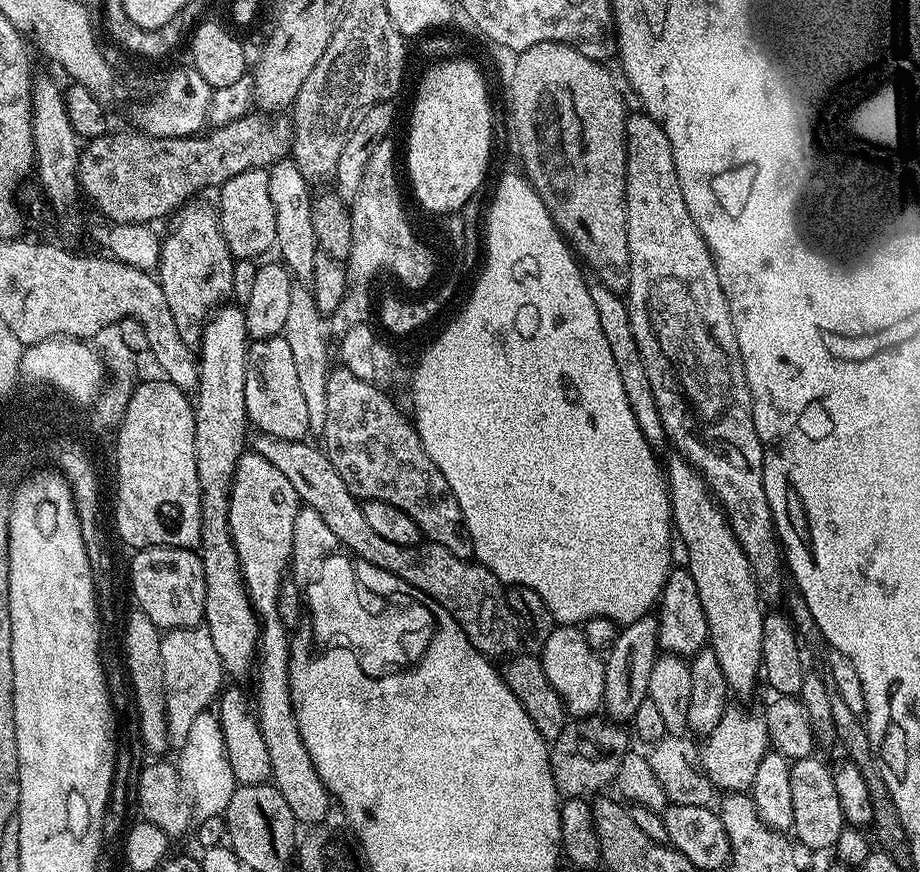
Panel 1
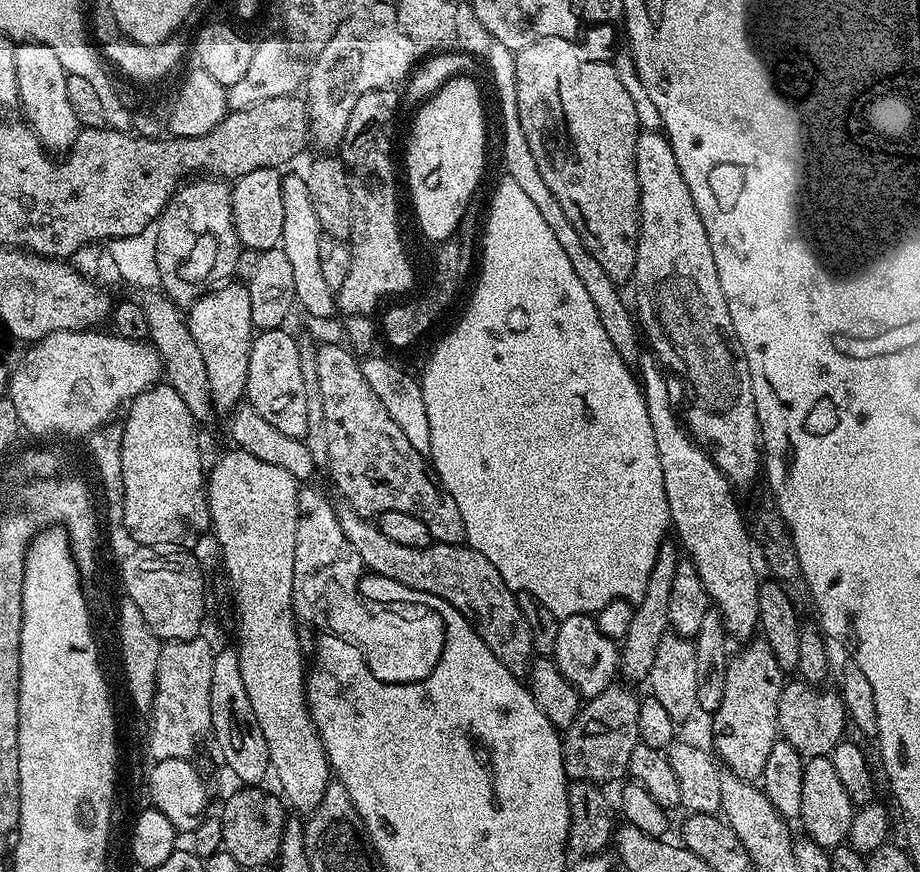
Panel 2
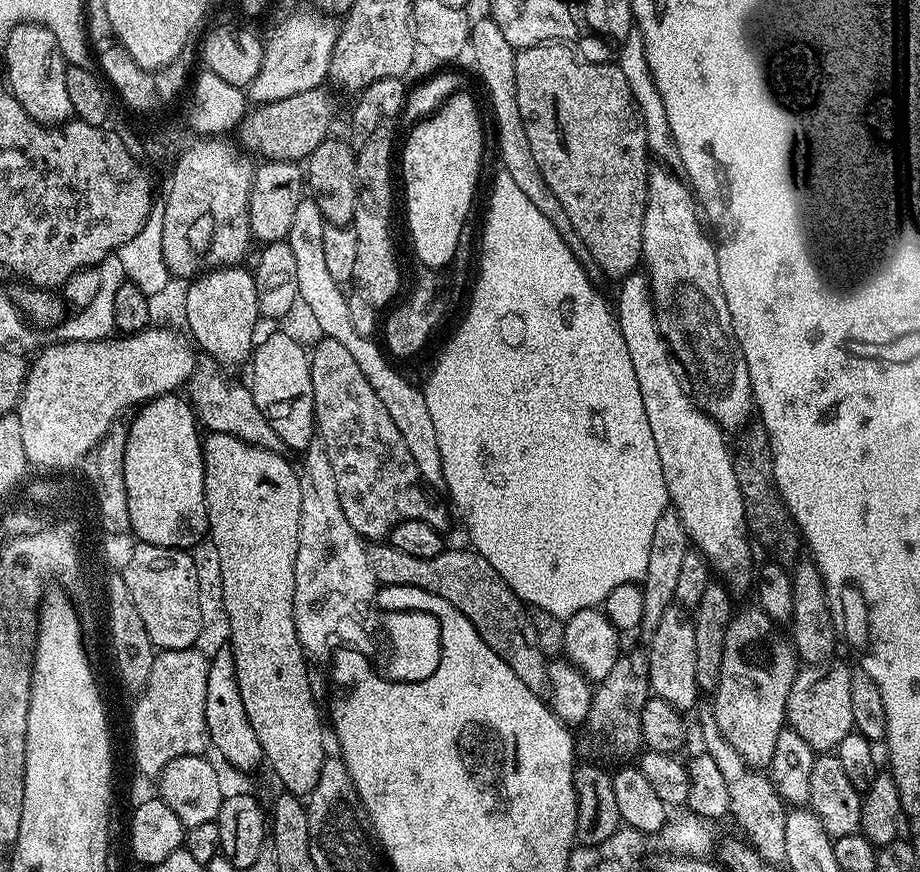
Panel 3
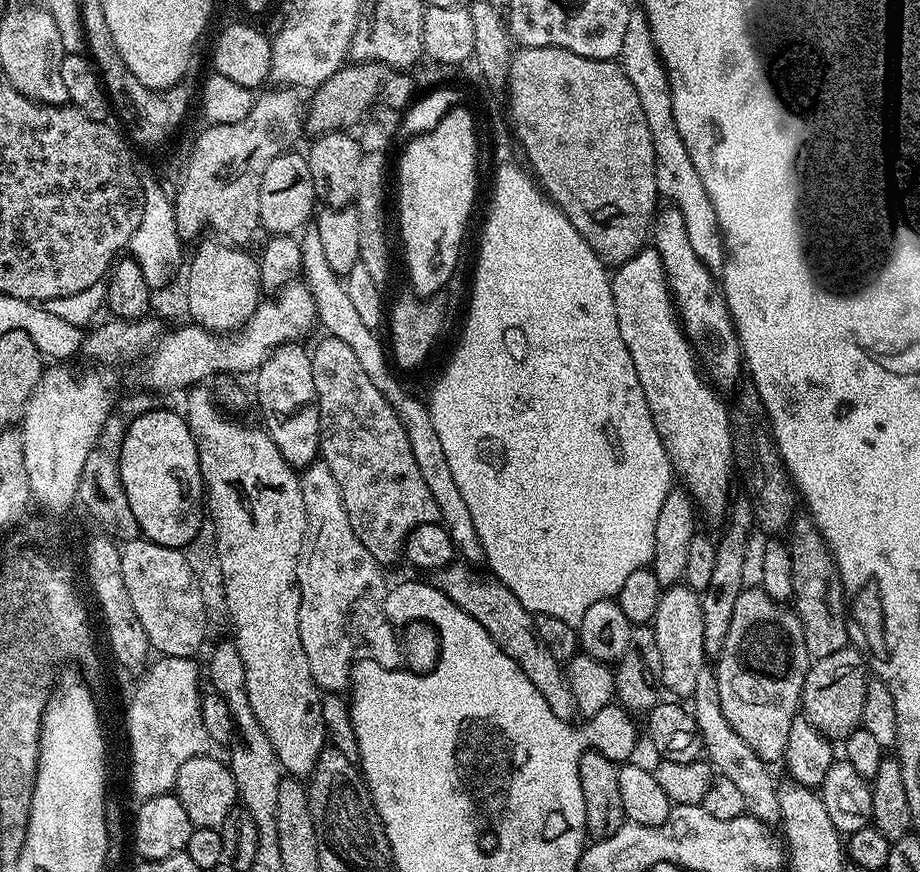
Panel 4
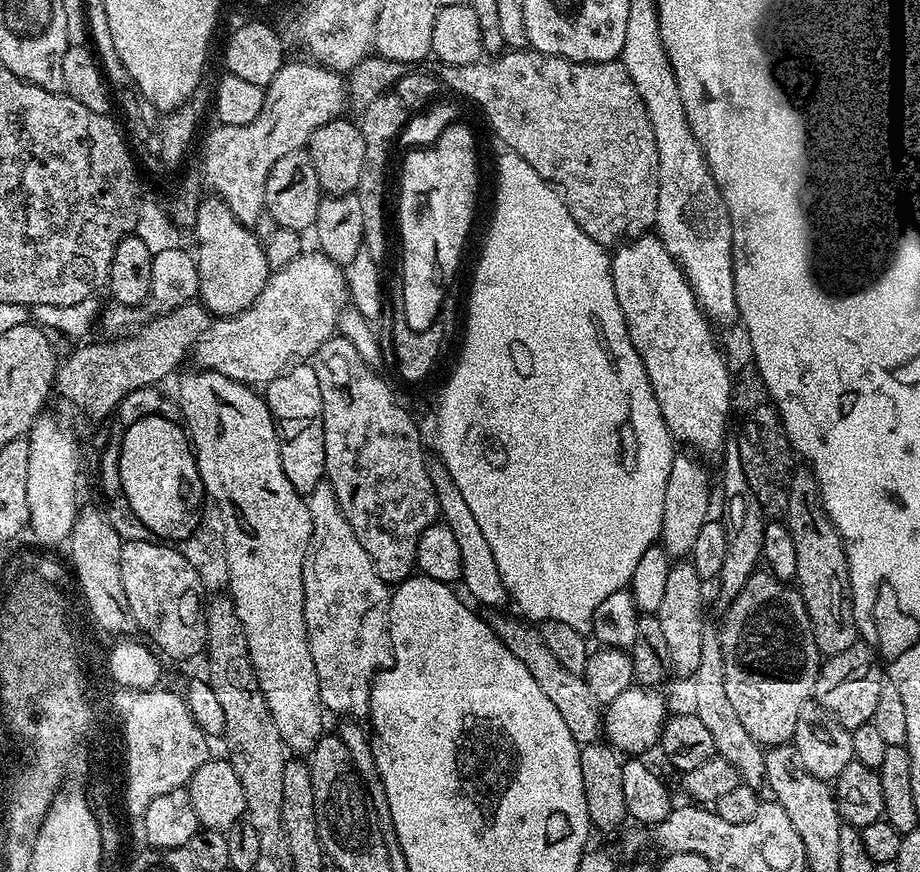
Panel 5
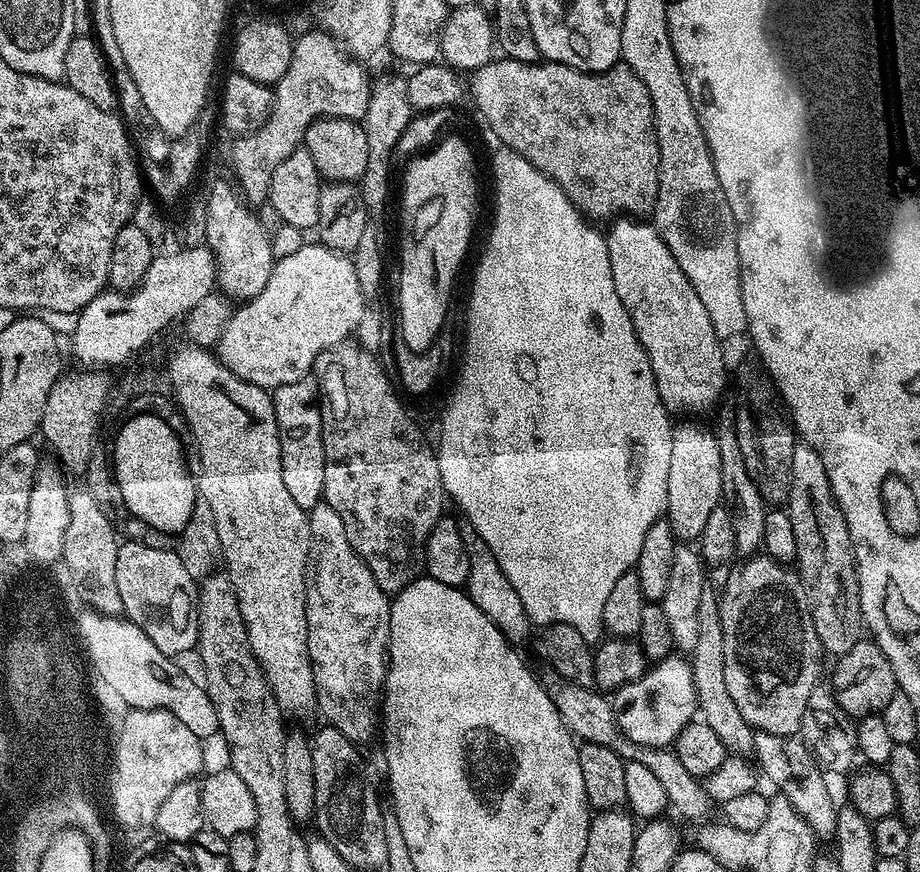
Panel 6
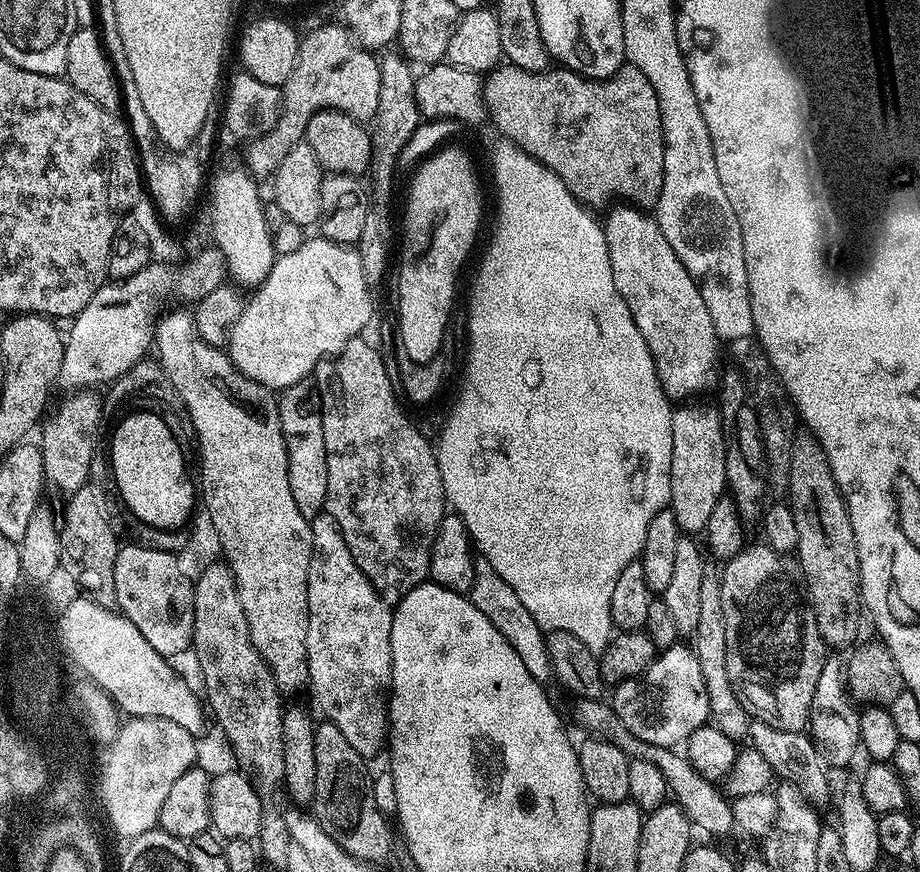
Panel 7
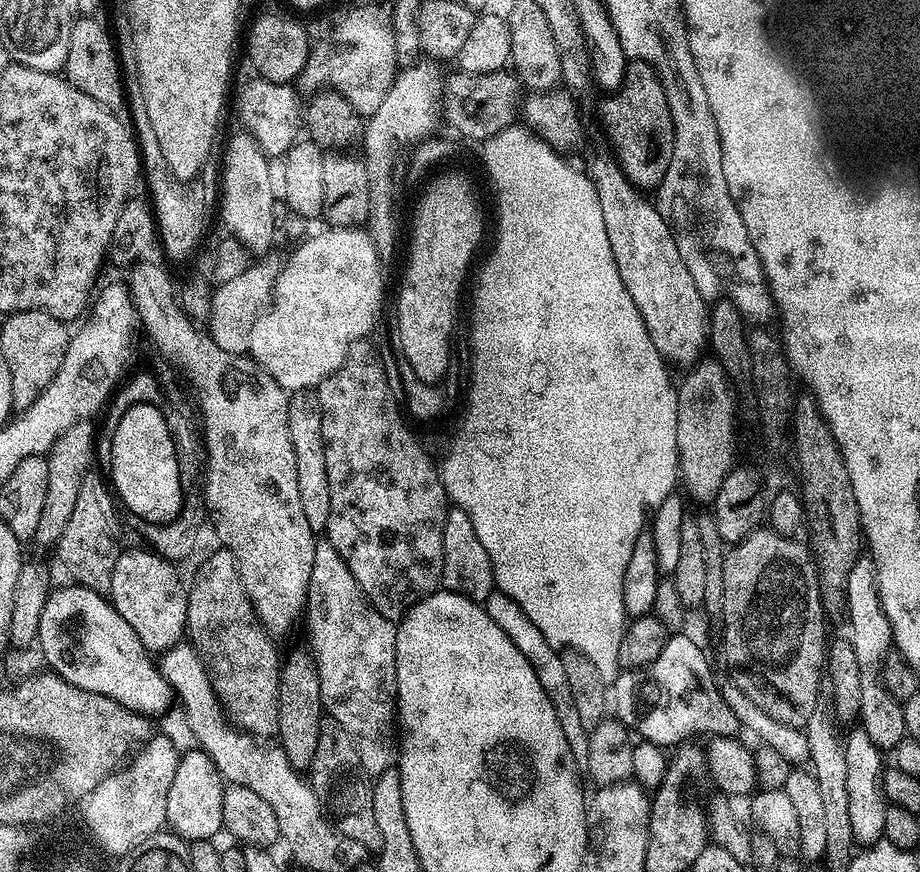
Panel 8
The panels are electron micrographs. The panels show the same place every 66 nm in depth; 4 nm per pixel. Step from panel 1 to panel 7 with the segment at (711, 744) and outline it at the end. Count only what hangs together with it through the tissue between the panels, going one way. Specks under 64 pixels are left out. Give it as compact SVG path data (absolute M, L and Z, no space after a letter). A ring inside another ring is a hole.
M765 542L749 543L733 560L723 565L720 581L722 582L722 618L726 618L726 674L730 678L732 687L744 701L744 708L748 711L749 717L766 722L778 730L804 732L809 727L808 719L812 713L814 686L818 686L818 674L822 674L822 666L826 659L826 645L818 634L818 622L814 618L814 610L806 595L804 571L800 568L799 559L795 555L774 550Z

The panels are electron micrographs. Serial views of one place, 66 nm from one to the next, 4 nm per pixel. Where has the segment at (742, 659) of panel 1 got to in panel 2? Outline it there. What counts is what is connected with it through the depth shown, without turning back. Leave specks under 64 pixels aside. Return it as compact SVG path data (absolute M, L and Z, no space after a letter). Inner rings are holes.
M641 355L639 368L638 381L646 402L650 440L658 454L658 462L662 462L660 473L666 486L671 527L680 535L679 547L698 570L698 578L702 578L709 601L720 613L725 632L729 637L737 636L740 642L747 641L759 625L758 592L762 580L756 577L756 564L752 561L754 540L736 505L737 493L724 472L718 470L711 455L688 435L677 409L676 412L672 409L669 377L656 363L655 356Z

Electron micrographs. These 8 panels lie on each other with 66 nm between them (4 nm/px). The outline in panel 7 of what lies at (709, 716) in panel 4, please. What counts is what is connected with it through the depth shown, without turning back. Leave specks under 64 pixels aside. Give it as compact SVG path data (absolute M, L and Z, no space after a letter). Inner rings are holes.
M712 562L704 565L700 595L700 616L698 617L698 626L690 640L690 647L696 653L698 663L702 668L702 676L705 678L706 693L709 694L711 723L718 730L722 730L722 734L726 734L731 740L740 742L747 737L750 717L748 711L744 708L744 701L740 699L726 674L726 618L722 618L721 569L719 567L715 568L715 566L717 567Z

